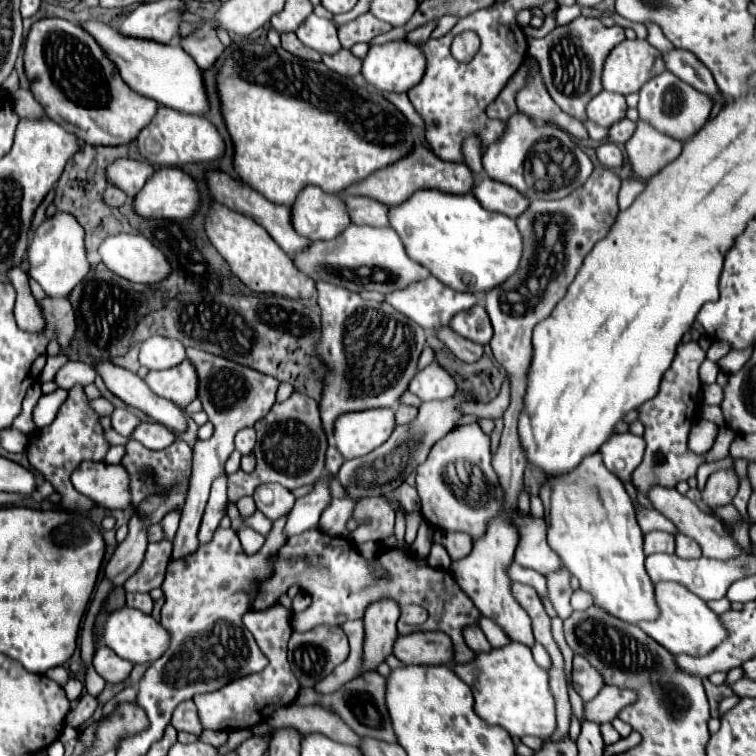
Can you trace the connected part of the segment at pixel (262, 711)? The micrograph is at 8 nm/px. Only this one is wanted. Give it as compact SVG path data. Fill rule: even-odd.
M276 603L264 611L248 611L242 617L246 629L254 635L260 651L268 657L268 665L260 673L252 673L240 679L230 681L218 691L212 693L198 693L194 703L198 707L198 717L204 729L212 731L236 731L236 729L250 729L268 719L268 715L282 705L290 705L298 691L300 683L290 671L288 663L288 639L292 635L292 609Z

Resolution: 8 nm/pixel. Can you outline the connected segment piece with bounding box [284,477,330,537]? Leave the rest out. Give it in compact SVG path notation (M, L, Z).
M328 477L320 479L312 493L296 499L292 511L288 513L288 521L284 525L284 537L294 537L294 535L300 535L304 531L318 527L320 513L324 511L324 507L328 505L328 499L330 499L326 479Z

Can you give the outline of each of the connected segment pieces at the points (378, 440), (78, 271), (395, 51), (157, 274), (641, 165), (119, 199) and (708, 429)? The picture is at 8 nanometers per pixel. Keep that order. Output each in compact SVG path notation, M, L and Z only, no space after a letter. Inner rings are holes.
M364 409L344 413L334 423L334 445L344 459L364 457L380 447L394 429L392 409Z
M56 213L36 229L32 245L28 247L28 261L30 277L40 283L48 297L68 297L90 271L90 263L84 253L84 229L70 213Z
M396 41L386 45L370 47L362 61L362 75L368 85L372 85L380 93L406 93L416 83L420 83L422 75L426 71L426 59L418 45L410 41Z
M140 233L108 235L98 253L112 273L134 283L156 283L168 275L168 261L162 251Z
M638 119L636 125L634 135L626 143L626 155L640 177L652 177L682 153L684 143L664 135L648 121Z
M110 185L110 187L106 189L104 197L106 197L106 203L112 205L112 207L120 207L120 205L124 205L124 201L126 201L126 193L124 193L122 189L118 189L116 185Z
M700 419L692 425L690 437L688 437L688 449L696 455L702 455L710 451L718 434L718 427L712 421Z

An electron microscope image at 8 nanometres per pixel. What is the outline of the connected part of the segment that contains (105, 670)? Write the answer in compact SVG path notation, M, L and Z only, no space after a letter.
M98 647L96 653L94 653L94 659L92 659L92 667L96 669L96 673L100 677L104 677L106 681L110 683L118 683L118 681L124 681L130 671L132 671L132 663L130 661L124 661L120 657L116 657L108 647Z

